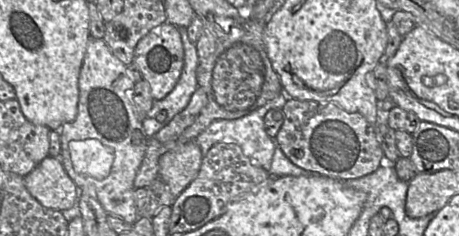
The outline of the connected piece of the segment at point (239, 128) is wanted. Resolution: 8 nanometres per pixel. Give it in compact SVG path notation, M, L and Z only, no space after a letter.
M281 93L246 116L233 120L214 120L195 140L201 149L203 157L217 143L235 143L241 147L243 153L253 164L269 171L271 177L311 175L312 172L293 164L282 152L281 148L276 148L275 139L270 138L265 131L264 117L266 113L272 109L281 110L288 99L289 97L285 93Z

